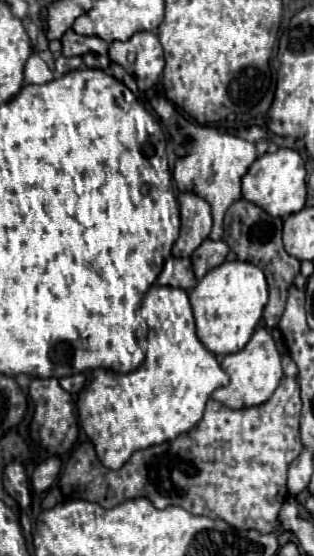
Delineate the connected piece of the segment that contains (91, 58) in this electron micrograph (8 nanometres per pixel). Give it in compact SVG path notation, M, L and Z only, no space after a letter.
M88 53L82 59L84 59L84 65L90 67L90 69L106 69L106 67L110 67L110 59L102 57L102 55L96 55L96 53Z

